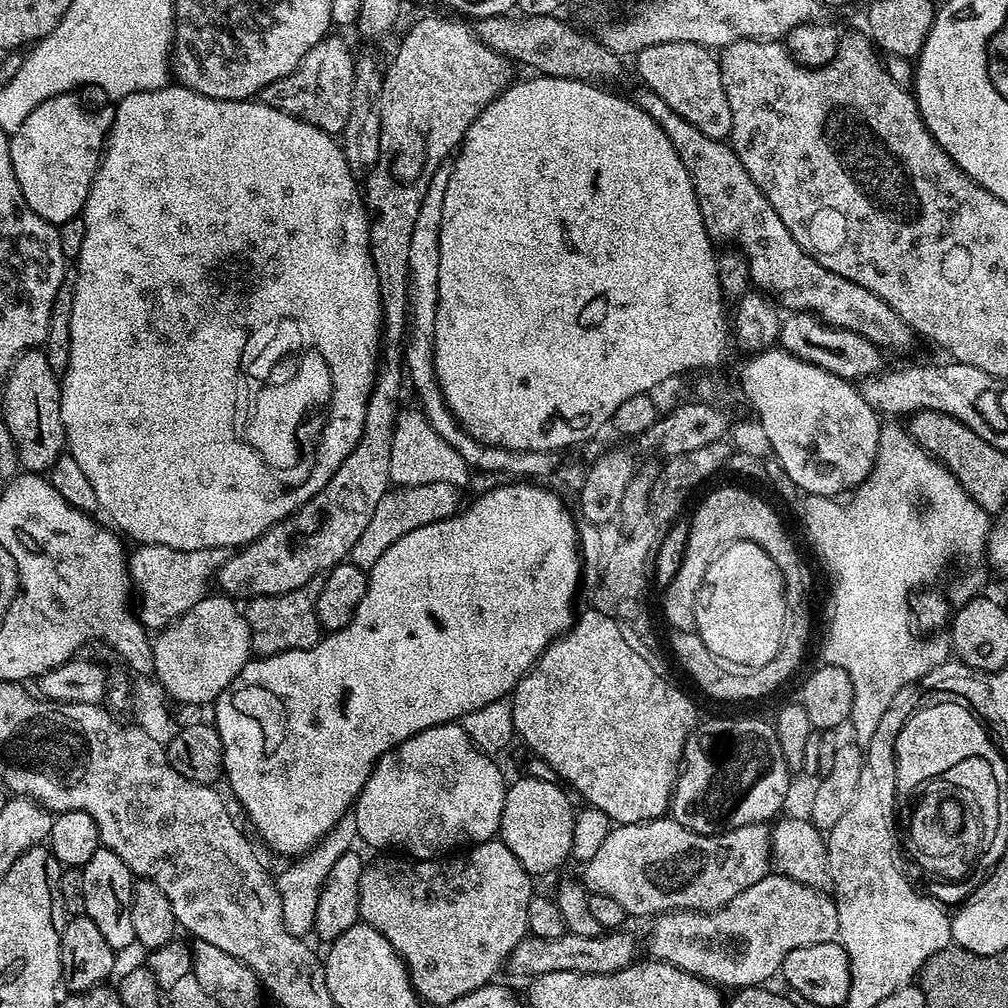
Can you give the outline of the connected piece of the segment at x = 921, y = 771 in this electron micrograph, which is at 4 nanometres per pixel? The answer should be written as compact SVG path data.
M945 700L930 706L919 707L908 719L896 739L896 790L908 790L920 778L948 768L960 758L976 752L984 752L987 727L968 706L961 701Z

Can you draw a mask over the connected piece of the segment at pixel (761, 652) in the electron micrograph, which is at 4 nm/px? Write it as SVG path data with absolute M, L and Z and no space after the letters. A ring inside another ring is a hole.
M734 542L723 548L710 562L698 590L695 631L702 642L726 662L761 668L778 654L787 623L784 575L774 566L774 558L754 542Z

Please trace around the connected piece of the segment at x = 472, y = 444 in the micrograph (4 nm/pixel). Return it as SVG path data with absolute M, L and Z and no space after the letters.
M444 160L434 178L430 178L430 187L426 189L426 198L418 210L418 219L414 222L414 235L410 237L410 278L408 279L408 319L410 335L404 344L404 368L406 380L416 394L418 409L426 422L445 442L458 450L468 467L480 474L495 474L500 478L513 478L522 482L532 482L536 476L548 476L560 464L560 456L554 452L519 452L502 446L490 446L478 442L469 432L464 431L460 420L454 418L448 403L444 401L442 386L434 364L434 318L438 314L438 262L440 231L442 230L442 202L446 199L446 186L450 186L450 174L453 161Z

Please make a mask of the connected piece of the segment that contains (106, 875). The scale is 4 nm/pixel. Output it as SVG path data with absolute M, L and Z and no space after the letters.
M101 846L99 850L90 857L82 869L82 892L85 894L85 910L83 915L88 916L98 926L102 938L110 942L114 950L128 948L137 943L131 914L133 883L132 871L114 854L109 848Z

